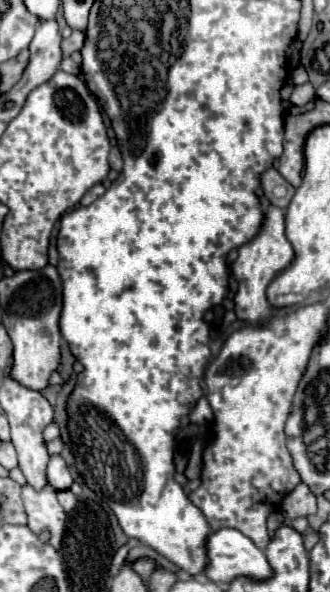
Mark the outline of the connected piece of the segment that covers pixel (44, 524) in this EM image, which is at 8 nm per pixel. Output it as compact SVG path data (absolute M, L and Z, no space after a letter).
M26 484L22 488L22 500L28 514L28 528L34 534L48 532L50 534L48 544L58 550L64 534L66 512L56 500L56 490L52 486L46 486L46 490L36 492L32 486Z

